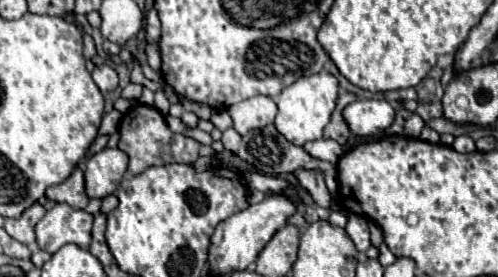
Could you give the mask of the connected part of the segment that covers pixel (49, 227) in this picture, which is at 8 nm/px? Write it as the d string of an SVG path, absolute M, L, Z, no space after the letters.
M56 203L36 225L36 239L40 249L56 253L62 245L74 243L82 249L90 245L94 217L82 209L72 209L66 203Z

